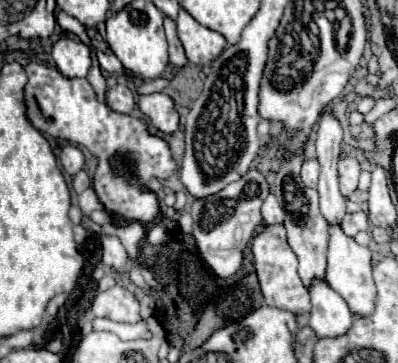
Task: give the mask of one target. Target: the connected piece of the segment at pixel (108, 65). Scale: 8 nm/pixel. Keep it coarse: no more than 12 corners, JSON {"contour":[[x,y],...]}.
{"contour":[[95,49],[103,71],[123,71],[119,59],[113,53],[107,55]]}

